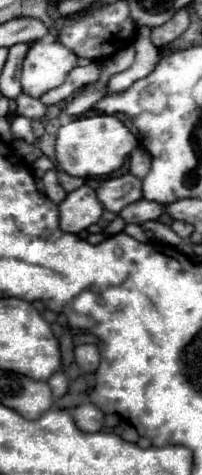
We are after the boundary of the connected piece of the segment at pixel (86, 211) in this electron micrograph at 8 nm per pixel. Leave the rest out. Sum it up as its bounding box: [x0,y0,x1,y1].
[60,186,102,234]

